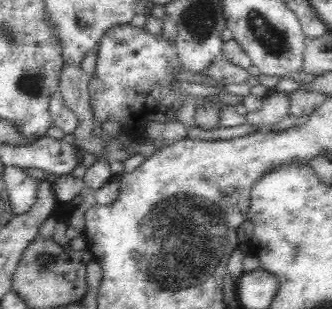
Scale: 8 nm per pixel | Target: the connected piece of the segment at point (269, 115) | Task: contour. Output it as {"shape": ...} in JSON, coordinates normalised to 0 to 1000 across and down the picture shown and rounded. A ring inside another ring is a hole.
{"shape":[[[813,291],[792,317],[786,350],[774,362],[747,362],[738,398],[765,401],[783,421],[810,424],[858,375],[870,372],[870,301]]]}

